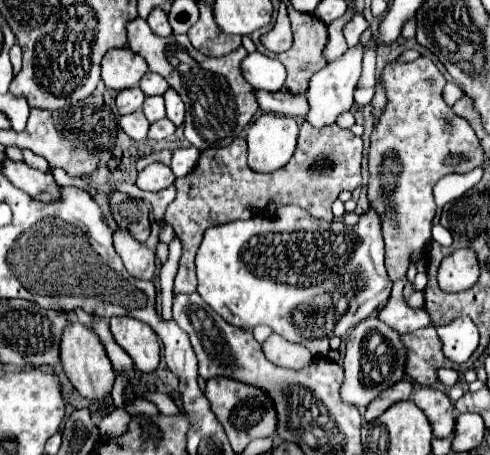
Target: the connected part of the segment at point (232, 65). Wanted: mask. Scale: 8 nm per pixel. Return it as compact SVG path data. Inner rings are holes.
M140 17L128 23L128 47L146 59L150 71L162 75L168 85L180 93L186 105L184 135L200 151L230 145L236 137L240 137L244 127L258 111L256 99L252 97L252 85L248 85L240 73L240 61L248 55L244 47L228 57L204 57L192 47L186 35L156 37L148 23Z

